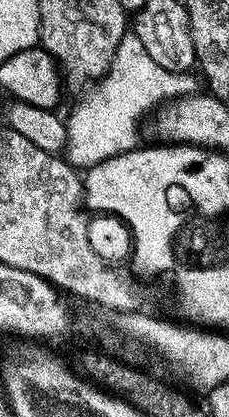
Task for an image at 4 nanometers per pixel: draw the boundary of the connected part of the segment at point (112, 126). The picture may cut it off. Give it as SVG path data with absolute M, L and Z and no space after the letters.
M128 31L117 46L116 53L110 62L109 69L92 90L80 103L71 109L66 120L66 149L65 158L71 167L75 169L89 169L95 167L100 161L108 161L117 155L123 155L126 151L135 150L139 146L138 126L142 123L142 115L149 116L159 105L168 103L172 99L178 99L181 95L191 94L195 90L193 74L181 71L169 71L161 65L156 65L152 57L148 57L144 45L132 31Z

